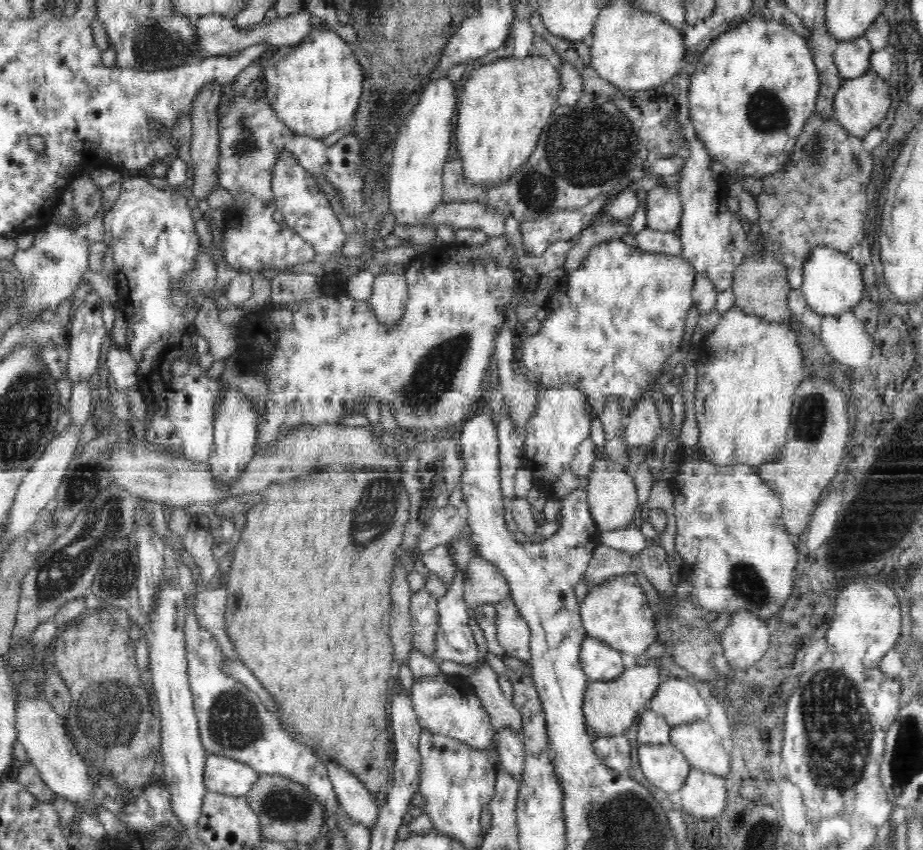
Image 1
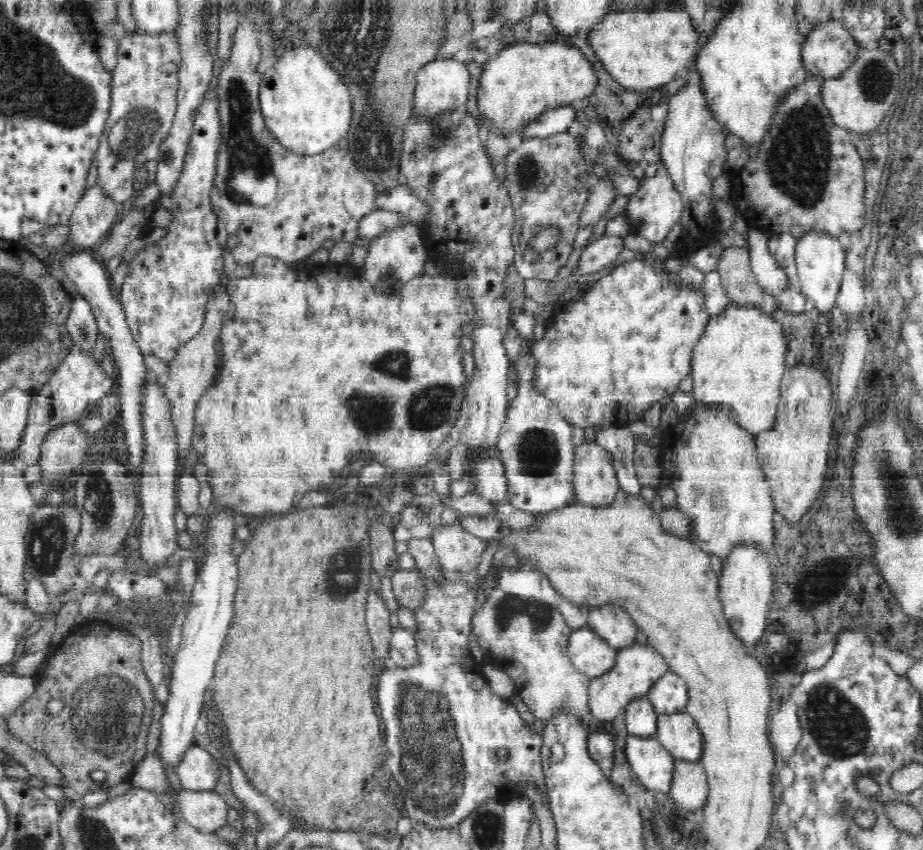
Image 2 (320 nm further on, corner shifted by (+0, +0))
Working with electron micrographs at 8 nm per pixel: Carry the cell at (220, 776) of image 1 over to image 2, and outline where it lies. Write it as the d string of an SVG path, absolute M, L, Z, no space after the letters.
M197 744L186 750L176 771L182 788L188 791L214 790L221 773L218 761Z

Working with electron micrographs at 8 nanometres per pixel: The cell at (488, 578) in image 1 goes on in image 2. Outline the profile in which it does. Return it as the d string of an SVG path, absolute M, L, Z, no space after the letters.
M459 524L453 526L438 526L434 530L434 534L429 538L434 546L434 551L436 551L436 557L438 557L440 566L450 572L476 572L482 559L482 553L489 546L492 546L492 541L482 540L469 534Z

